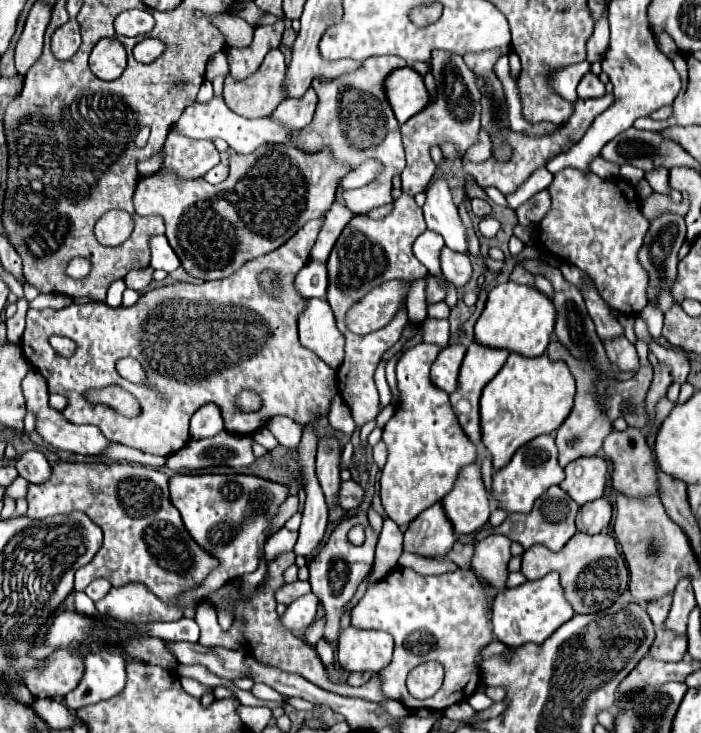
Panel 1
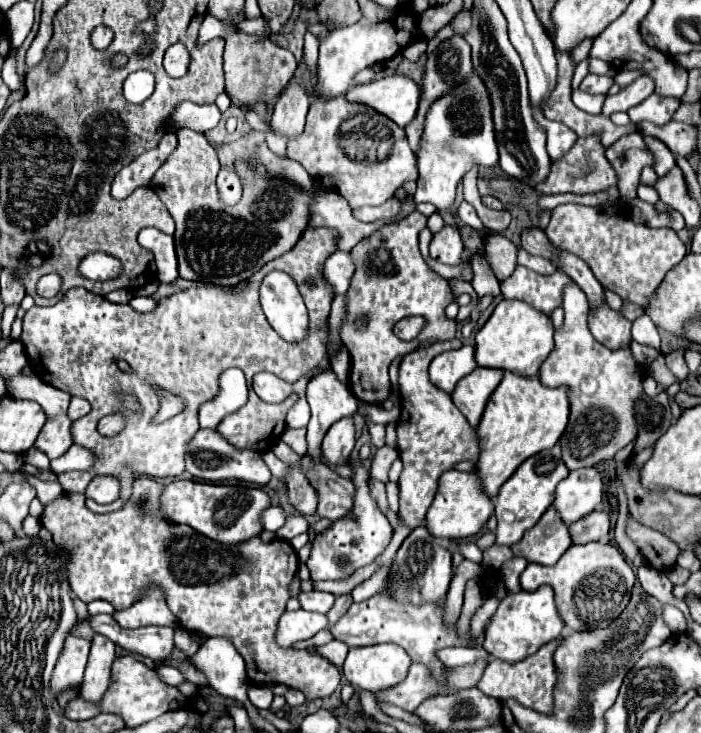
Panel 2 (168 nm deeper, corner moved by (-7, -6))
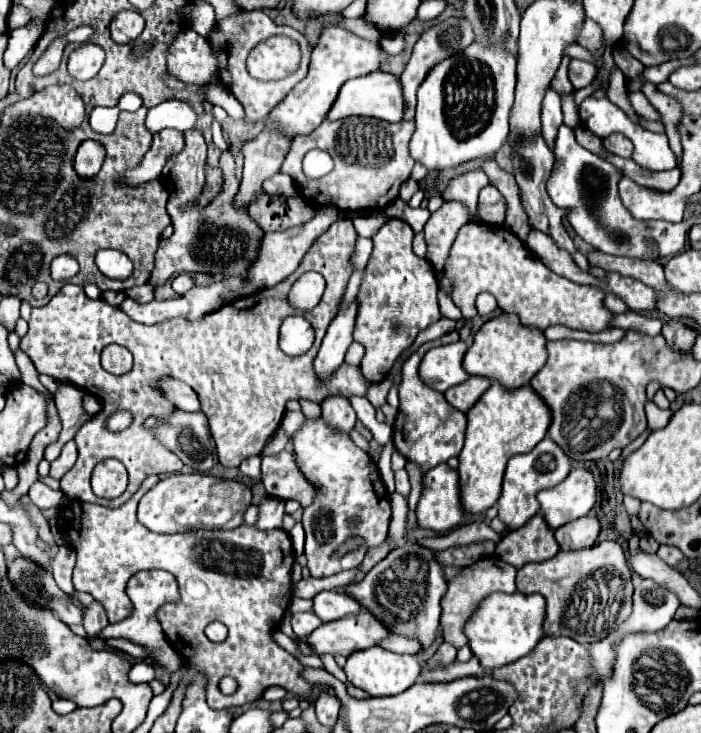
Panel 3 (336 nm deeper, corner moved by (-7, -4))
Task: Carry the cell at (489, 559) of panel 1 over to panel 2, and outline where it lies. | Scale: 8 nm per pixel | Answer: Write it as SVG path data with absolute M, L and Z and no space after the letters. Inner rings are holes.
M556 444L550 450L544 450L520 464L516 472L502 484L498 496L494 498L494 508L496 508L496 518L498 518L498 528L496 528L496 544L512 546L516 544L522 534L532 528L540 516L548 510L552 504L552 492L558 486L560 480L568 476L568 468L560 458L560 446Z

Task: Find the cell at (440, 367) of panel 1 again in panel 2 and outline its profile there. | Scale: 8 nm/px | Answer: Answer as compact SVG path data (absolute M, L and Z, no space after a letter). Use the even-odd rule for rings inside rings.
M464 344L458 350L442 352L430 362L430 382L450 394L456 382L468 376L474 368L476 368L474 348L470 344Z

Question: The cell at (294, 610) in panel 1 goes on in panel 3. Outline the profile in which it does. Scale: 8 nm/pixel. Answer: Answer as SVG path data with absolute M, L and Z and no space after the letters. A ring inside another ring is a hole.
M314 612L292 614L292 630L296 632L298 638L306 638L306 636L310 636L320 624L322 624L322 620L320 620Z

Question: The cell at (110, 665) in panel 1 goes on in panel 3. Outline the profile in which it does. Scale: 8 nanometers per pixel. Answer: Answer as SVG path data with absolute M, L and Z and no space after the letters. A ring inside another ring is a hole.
M94 602L92 606L88 606L86 616L84 616L84 628L86 628L88 636L96 638L106 626L108 626L108 618L106 618L106 612L100 606L100 602Z

